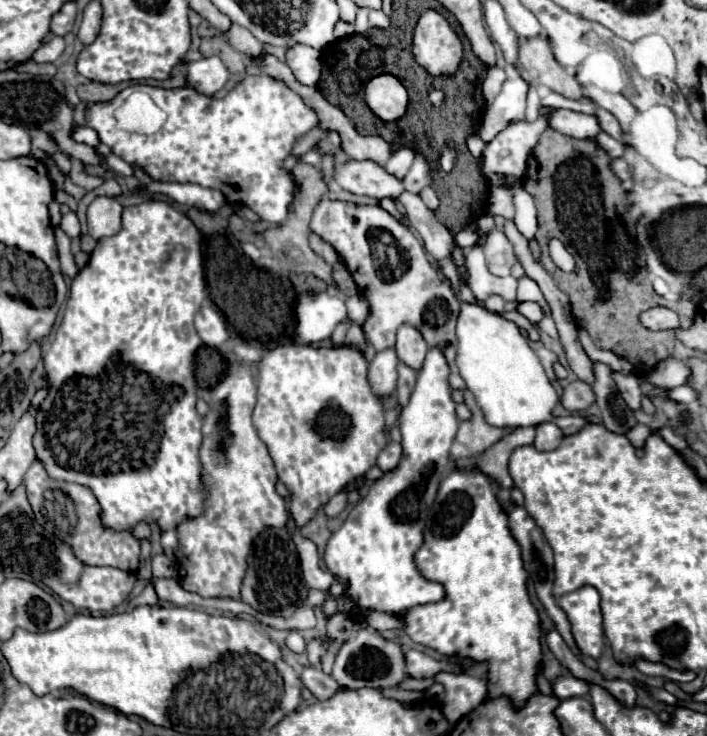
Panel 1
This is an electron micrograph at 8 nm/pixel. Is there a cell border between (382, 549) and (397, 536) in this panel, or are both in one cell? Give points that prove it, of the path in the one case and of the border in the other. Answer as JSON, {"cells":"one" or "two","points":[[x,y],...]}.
{"cells":"one","points":[[388,537]]}

